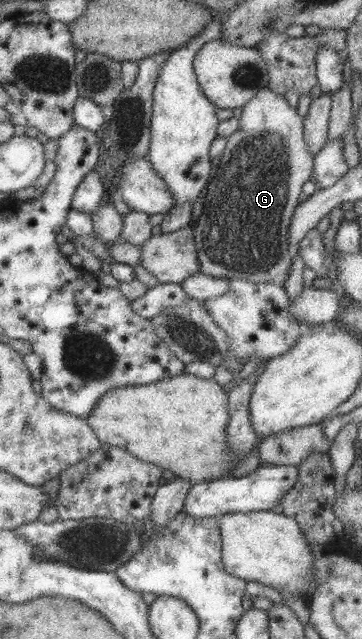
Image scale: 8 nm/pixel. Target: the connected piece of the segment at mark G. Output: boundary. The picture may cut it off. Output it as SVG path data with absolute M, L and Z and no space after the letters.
M264 87L260 89L256 95L248 99L248 101L241 107L241 114L238 120L238 127L227 138L224 151L220 154L220 160L215 173L210 173L204 187L200 193L204 195L204 207L202 207L202 215L198 217L196 225L194 225L193 240L195 243L196 259L198 260L199 272L204 275L222 278L242 278L249 282L270 282L283 285L286 279L285 275L289 270L291 257L296 254L288 247L288 223L290 223L290 216L295 210L295 207L300 203L302 196L302 184L305 181L312 179L313 175L313 155L308 151L303 140L303 118L298 115L295 107L290 107L283 95L276 95L270 89Z

